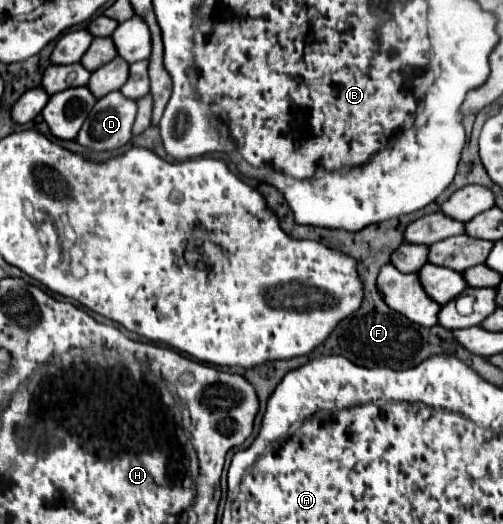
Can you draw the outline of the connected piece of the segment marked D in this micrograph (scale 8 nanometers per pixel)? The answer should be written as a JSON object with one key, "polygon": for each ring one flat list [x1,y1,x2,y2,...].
{"polygon":[[120,90,100,98,80,128,76,140,88,152,114,150,132,138,136,118,136,100,126,98]]}

